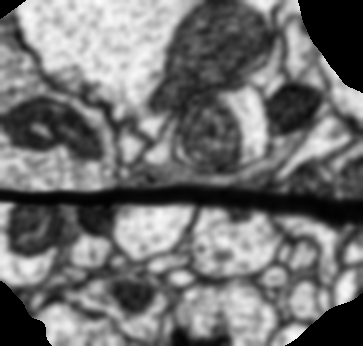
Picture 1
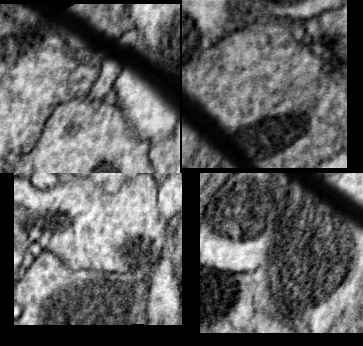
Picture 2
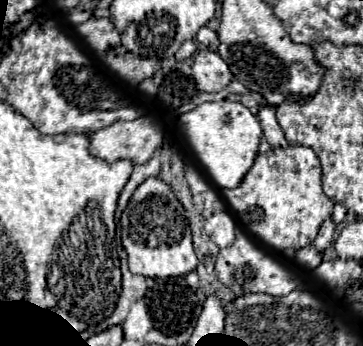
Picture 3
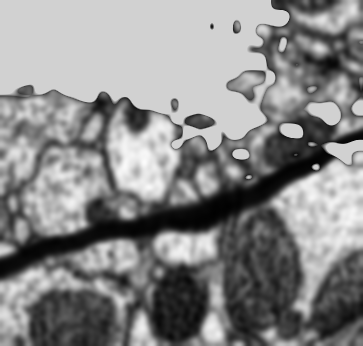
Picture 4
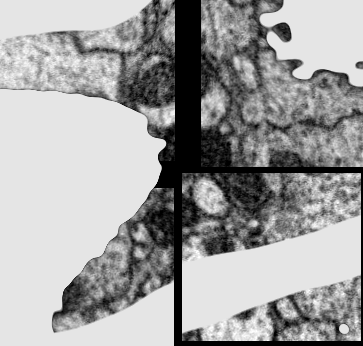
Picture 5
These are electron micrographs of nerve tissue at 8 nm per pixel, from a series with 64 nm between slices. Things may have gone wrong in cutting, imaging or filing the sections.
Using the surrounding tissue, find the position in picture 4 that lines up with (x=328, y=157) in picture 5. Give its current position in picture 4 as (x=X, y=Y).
(x=51, y=293)

